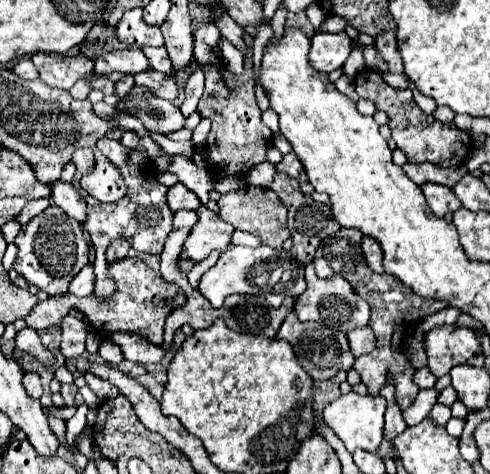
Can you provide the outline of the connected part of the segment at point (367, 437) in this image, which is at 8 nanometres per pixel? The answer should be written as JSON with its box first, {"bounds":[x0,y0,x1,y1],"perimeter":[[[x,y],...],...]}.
{"bounds":[324,392,386,452],"perimeter":[[[350,392],[346,396],[340,396],[338,400],[330,402],[324,408],[324,422],[334,430],[334,434],[342,440],[348,452],[354,452],[356,448],[376,452],[382,442],[382,430],[384,430],[384,412],[386,412],[386,400],[382,396],[360,396],[356,392]]]}

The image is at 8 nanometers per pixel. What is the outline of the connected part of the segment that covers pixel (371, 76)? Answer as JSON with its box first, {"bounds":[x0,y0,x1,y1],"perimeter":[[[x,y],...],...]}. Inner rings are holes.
{"bounds":[356,70,472,168],"perimeter":[[[362,70],[356,78],[356,92],[360,98],[368,98],[376,104],[378,110],[386,112],[390,118],[390,130],[392,130],[392,138],[396,140],[398,148],[408,156],[408,162],[430,162],[442,168],[450,168],[450,166],[462,166],[470,148],[472,148],[472,140],[466,132],[462,132],[460,128],[456,128],[456,124],[442,124],[438,122],[434,116],[424,114],[418,104],[412,98],[410,90],[396,90],[392,86],[388,86],[382,76],[374,70]]]}

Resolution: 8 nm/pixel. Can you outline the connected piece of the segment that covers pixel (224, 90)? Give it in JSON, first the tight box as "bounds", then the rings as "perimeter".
{"bounds":[198,54,272,176],"perimeter":[[[252,54],[244,56],[246,74],[234,76],[224,64],[216,62],[206,70],[206,88],[198,104],[198,112],[202,118],[212,120],[212,130],[208,136],[206,150],[210,154],[212,166],[220,176],[236,176],[236,168],[252,168],[266,160],[268,142],[272,132],[260,120],[260,108],[254,96],[254,76],[252,76]]]}

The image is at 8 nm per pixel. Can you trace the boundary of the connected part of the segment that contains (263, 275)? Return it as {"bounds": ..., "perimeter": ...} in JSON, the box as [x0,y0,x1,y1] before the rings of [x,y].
{"bounds":[200,246,306,308],"perimeter":[[[234,246],[232,250],[224,252],[216,266],[212,266],[208,272],[204,272],[200,280],[200,292],[202,296],[216,308],[224,304],[224,298],[230,294],[268,294],[272,306],[280,306],[286,296],[300,296],[306,290],[304,282],[304,266],[294,260],[294,256],[288,250],[274,250],[270,246],[260,248],[246,248],[246,246]]]}

